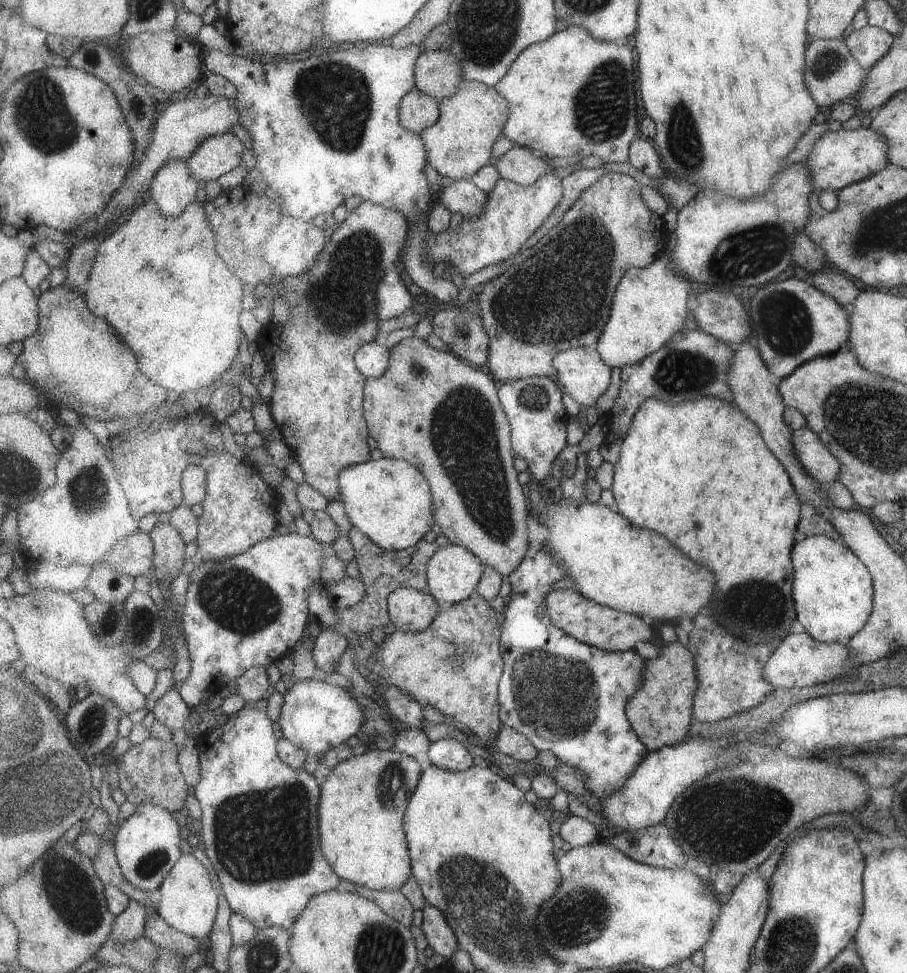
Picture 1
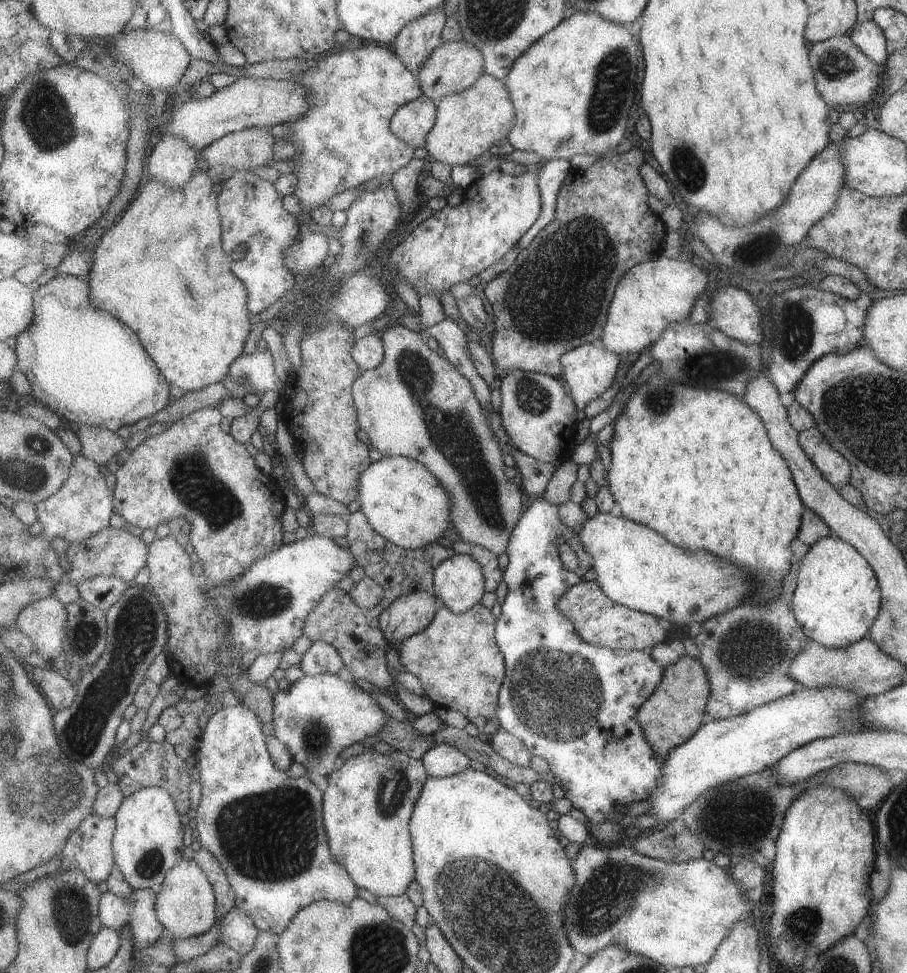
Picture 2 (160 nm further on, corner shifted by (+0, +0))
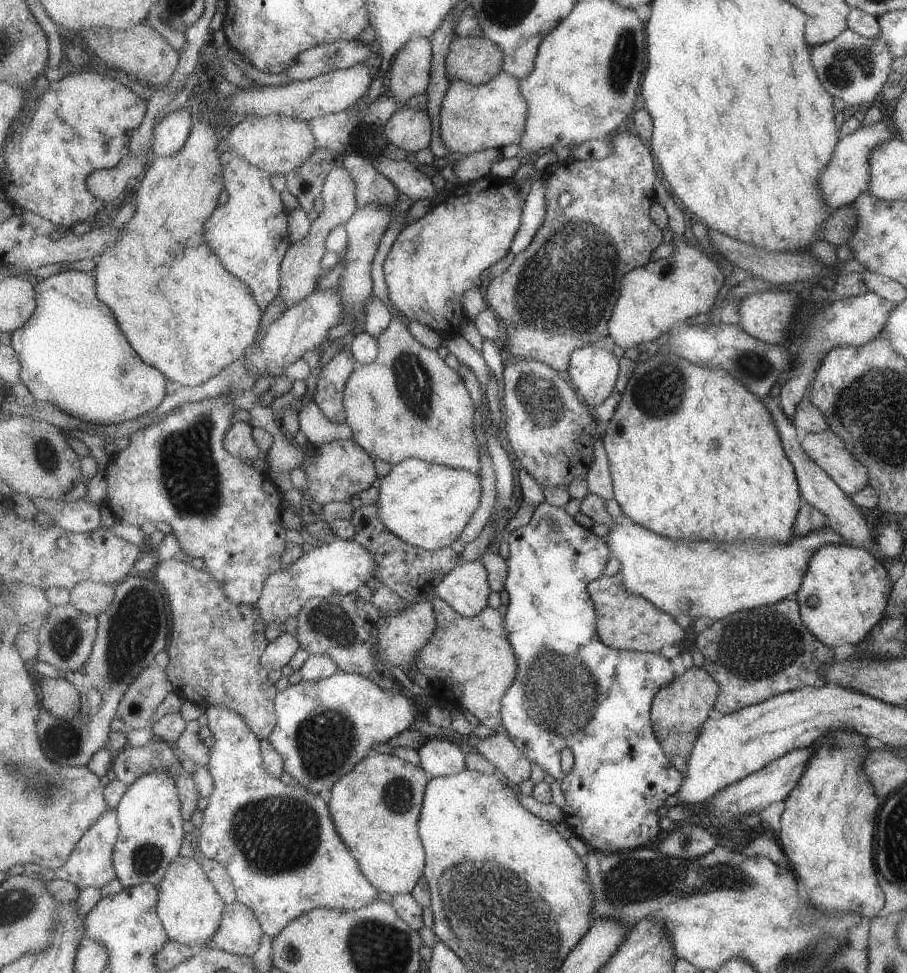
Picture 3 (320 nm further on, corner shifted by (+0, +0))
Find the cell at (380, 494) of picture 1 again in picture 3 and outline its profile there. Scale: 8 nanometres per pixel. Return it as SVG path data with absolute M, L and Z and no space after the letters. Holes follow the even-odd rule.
M409 458L395 464L378 480L379 518L393 535L407 544L437 551L458 541L481 502L481 476L463 468L449 468Z

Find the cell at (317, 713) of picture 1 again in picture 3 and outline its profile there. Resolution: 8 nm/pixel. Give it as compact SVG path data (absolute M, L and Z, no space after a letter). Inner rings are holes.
M341 670L334 676L325 678L324 680L313 681L304 679L302 682L287 688L287 690L279 692L276 699L276 710L278 718L277 726L275 726L275 730L273 730L268 740L275 746L275 750L279 750L279 754L283 756L283 760L285 760L285 771L292 776L293 782L298 783L300 786L305 786L305 788L309 788L309 790L313 790L313 792L317 793L323 792L323 790L331 791L331 788L337 784L337 780L339 780L341 776L349 774L361 760L364 760L367 756L372 754L371 748L373 748L375 744L389 742L391 738L411 728L411 724L417 719L424 717L422 705L412 697L412 694L407 694L405 692L402 694L401 692L393 694L393 692L387 692L387 690L383 690L379 684L376 684L375 677L361 676L361 674L345 674L345 672Z

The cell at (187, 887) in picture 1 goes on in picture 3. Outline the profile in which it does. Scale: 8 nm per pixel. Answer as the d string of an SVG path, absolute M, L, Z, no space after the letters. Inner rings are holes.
M177 856L160 887L158 914L170 939L186 946L205 946L221 926L225 902L194 857Z

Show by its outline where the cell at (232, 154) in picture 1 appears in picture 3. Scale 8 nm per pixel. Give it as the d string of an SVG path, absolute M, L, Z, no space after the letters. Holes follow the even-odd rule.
M267 116L267 118L249 117L229 130L224 138L229 152L239 154L249 164L253 164L271 174L287 175L299 166L303 166L318 150L317 138L309 122L289 118L289 116Z

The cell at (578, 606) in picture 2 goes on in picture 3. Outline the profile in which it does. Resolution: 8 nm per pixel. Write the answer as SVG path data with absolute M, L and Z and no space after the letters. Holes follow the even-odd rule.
M621 574L602 576L587 586L587 592L595 604L597 614L597 634L607 646L623 651L659 653L663 646L677 646L685 638L685 630L675 622L675 618L643 596L629 594L623 586Z

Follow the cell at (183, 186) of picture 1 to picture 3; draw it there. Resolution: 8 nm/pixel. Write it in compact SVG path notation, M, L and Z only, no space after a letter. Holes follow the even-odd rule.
M180 108L170 112L154 128L155 140L152 152L156 158L167 158L181 152L187 140L191 138L193 126L193 116L189 108Z

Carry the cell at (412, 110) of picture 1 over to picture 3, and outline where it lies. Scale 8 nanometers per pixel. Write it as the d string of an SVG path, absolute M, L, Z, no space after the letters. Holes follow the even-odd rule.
M421 108L398 109L386 123L386 136L394 146L409 153L419 152L431 144L433 120Z

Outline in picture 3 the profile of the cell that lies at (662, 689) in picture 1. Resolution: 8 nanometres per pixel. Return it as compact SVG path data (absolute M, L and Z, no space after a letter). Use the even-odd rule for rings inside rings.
M692 666L681 676L677 676L672 684L665 686L656 695L651 712L651 722L661 742L665 754L682 774L687 774L687 760L691 750L697 743L701 728L709 721L709 710L713 708L713 700L717 699L719 687L709 672L701 666Z

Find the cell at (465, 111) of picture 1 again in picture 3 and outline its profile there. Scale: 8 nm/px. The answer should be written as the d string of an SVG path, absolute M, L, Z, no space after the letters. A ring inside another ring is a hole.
M501 72L491 82L474 85L453 80L440 108L440 132L443 146L453 154L466 156L487 149L502 149L518 144L528 128L528 100L521 94L520 79Z

